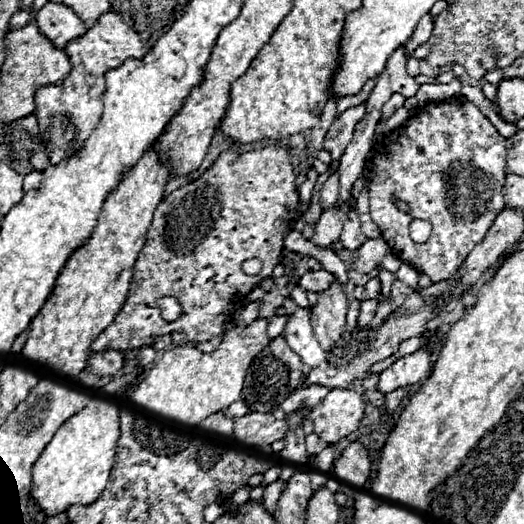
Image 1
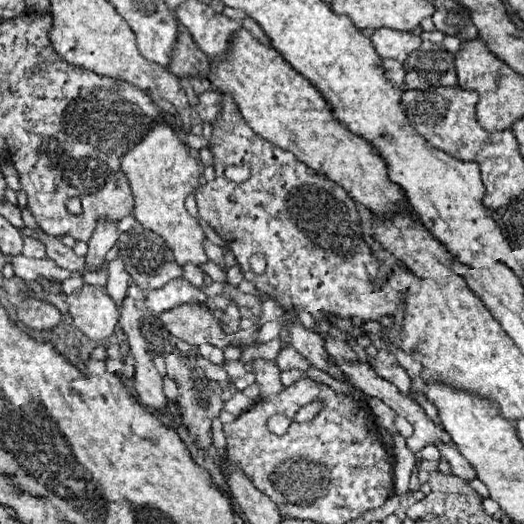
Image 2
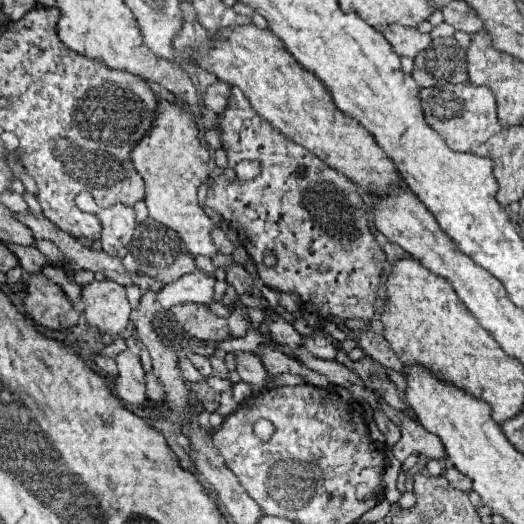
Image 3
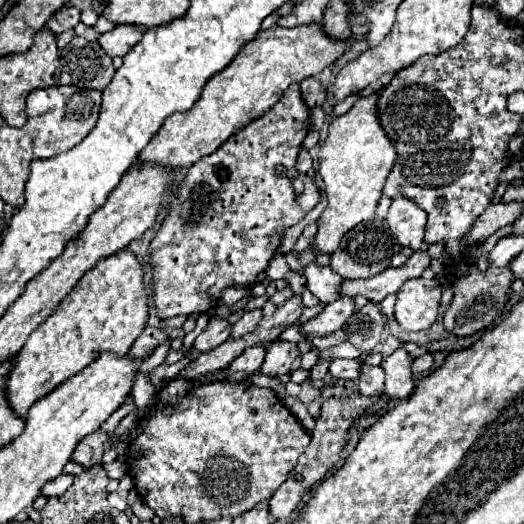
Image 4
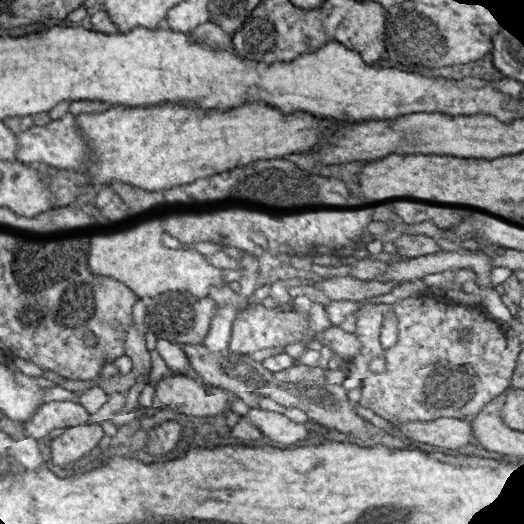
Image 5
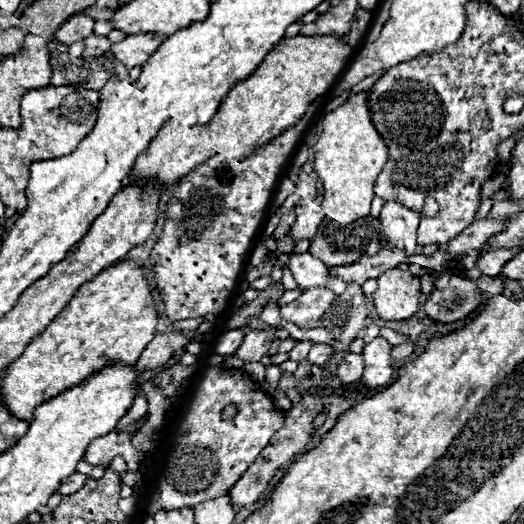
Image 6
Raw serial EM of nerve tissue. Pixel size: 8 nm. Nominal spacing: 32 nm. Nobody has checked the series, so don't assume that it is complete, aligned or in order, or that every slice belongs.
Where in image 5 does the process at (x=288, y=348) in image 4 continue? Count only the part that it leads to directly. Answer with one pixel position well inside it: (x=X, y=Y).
(x=346, y=345)

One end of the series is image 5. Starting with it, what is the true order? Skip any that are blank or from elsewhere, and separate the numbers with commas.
5, 2, 1, 3, 6, 4

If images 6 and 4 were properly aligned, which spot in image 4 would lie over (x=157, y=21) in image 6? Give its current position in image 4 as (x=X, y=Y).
(x=138, y=13)

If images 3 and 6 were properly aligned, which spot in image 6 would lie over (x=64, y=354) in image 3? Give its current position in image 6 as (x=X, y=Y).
(x=442, y=343)

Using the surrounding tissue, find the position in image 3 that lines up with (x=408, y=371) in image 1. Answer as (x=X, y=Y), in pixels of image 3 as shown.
(x=132, y=385)

